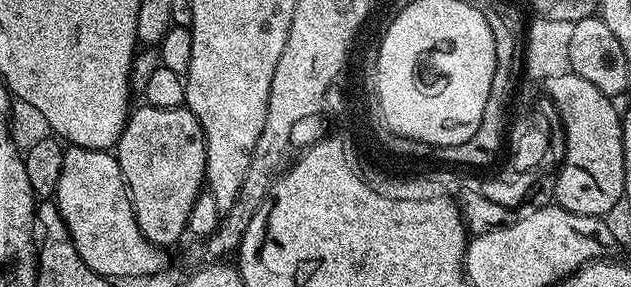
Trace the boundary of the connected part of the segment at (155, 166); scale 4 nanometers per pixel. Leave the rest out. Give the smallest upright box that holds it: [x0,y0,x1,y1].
[115,107,205,246]

